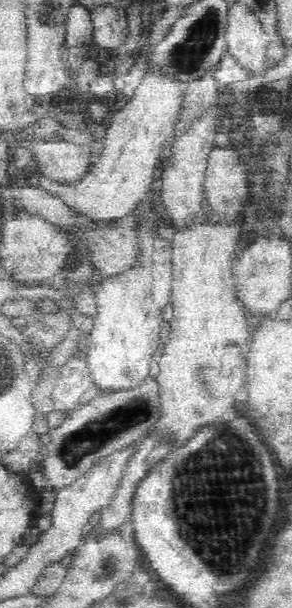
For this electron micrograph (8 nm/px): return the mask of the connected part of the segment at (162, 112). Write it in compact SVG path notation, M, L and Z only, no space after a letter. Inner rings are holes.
M147 68L133 97L111 111L109 127L100 137L103 141L101 155L93 161L89 173L71 186L31 169L30 173L35 172L37 176L37 185L60 197L97 229L103 222L131 215L145 201L159 155L166 153L168 143L175 136L184 101L183 85L183 81L174 79L167 72Z

